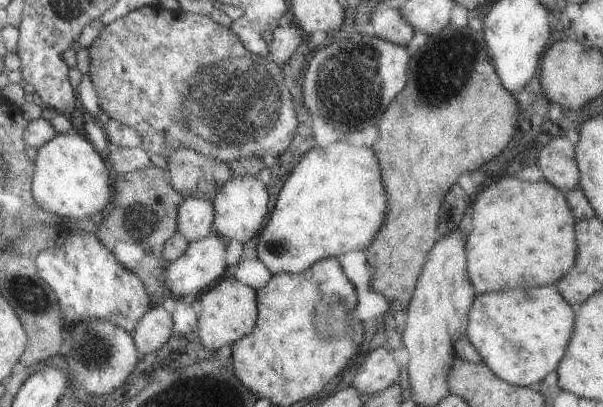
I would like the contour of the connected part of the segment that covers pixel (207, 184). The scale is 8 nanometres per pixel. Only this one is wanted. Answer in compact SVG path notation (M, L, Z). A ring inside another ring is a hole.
M180 147L171 151L171 154L166 159L166 164L170 184L183 197L196 197L197 199L211 201L213 196L220 190L220 187L233 177L227 163Z

